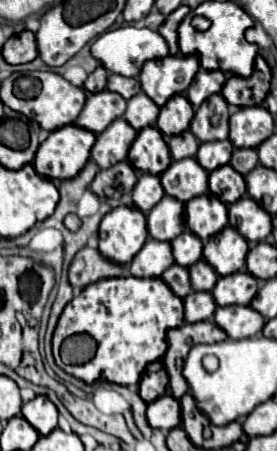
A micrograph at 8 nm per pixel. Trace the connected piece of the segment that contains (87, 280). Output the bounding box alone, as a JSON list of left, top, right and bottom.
[69,249,127,289]

